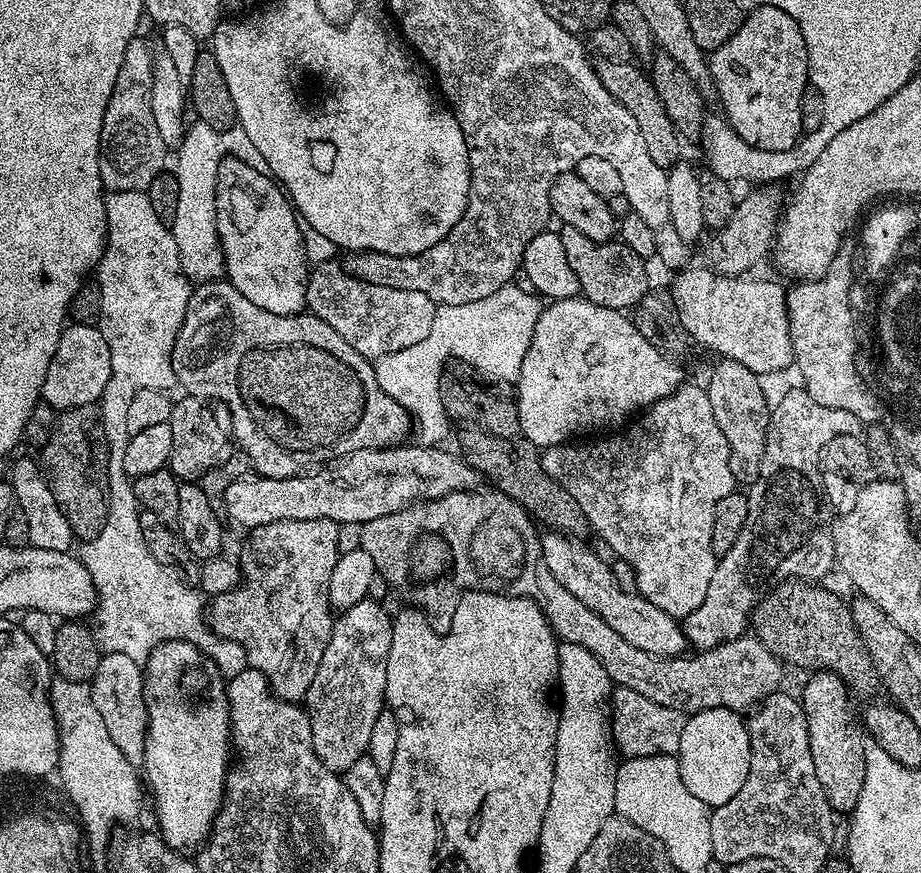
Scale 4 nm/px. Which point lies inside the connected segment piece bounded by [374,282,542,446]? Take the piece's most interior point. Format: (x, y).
(493, 334)

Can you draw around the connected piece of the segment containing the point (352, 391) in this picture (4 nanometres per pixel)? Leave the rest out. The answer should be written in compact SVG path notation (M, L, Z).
M286 344L282 348L256 348L252 352L247 352L240 360L240 390L244 399L244 404L253 415L254 422L260 424L268 438L275 443L282 445L290 451L298 451L302 446L320 444L327 441L333 443L339 435L344 434L345 429L351 428L360 415L363 414L364 397L366 395L365 385L360 385L360 380L356 377L356 372L352 369L351 363L339 360L337 356L332 356L326 350L318 350L314 346L306 346L305 344Z

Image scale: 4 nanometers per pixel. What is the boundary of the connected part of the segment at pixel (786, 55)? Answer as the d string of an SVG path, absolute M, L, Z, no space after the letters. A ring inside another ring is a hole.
M762 6L761 8L753 8L741 19L738 30L726 42L722 42L722 46L718 46L715 52L711 53L708 69L712 75L712 86L714 89L715 99L720 99L720 104L724 107L724 116L727 127L740 135L740 139L746 141L752 148L758 150L766 150L769 154L774 152L785 152L791 148L795 148L801 135L802 114L800 113L800 103L802 102L802 94L805 88L809 87L808 79L808 55L806 54L806 42L802 38L802 30L798 26L798 22L794 22L794 18L790 18L790 14L786 14L786 10L778 10L778 6Z

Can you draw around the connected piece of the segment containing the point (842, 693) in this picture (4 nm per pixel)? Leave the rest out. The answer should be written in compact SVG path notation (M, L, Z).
M816 670L804 684L802 703L810 738L814 772L826 793L827 801L838 814L851 813L865 784L866 730L852 709L853 697L847 686L832 672Z

